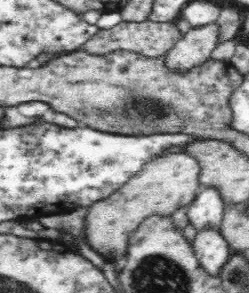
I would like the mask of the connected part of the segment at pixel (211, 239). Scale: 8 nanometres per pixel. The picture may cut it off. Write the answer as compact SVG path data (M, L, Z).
M216 228L199 231L194 239L193 251L202 269L212 277L220 277L221 269L232 255L232 250Z

